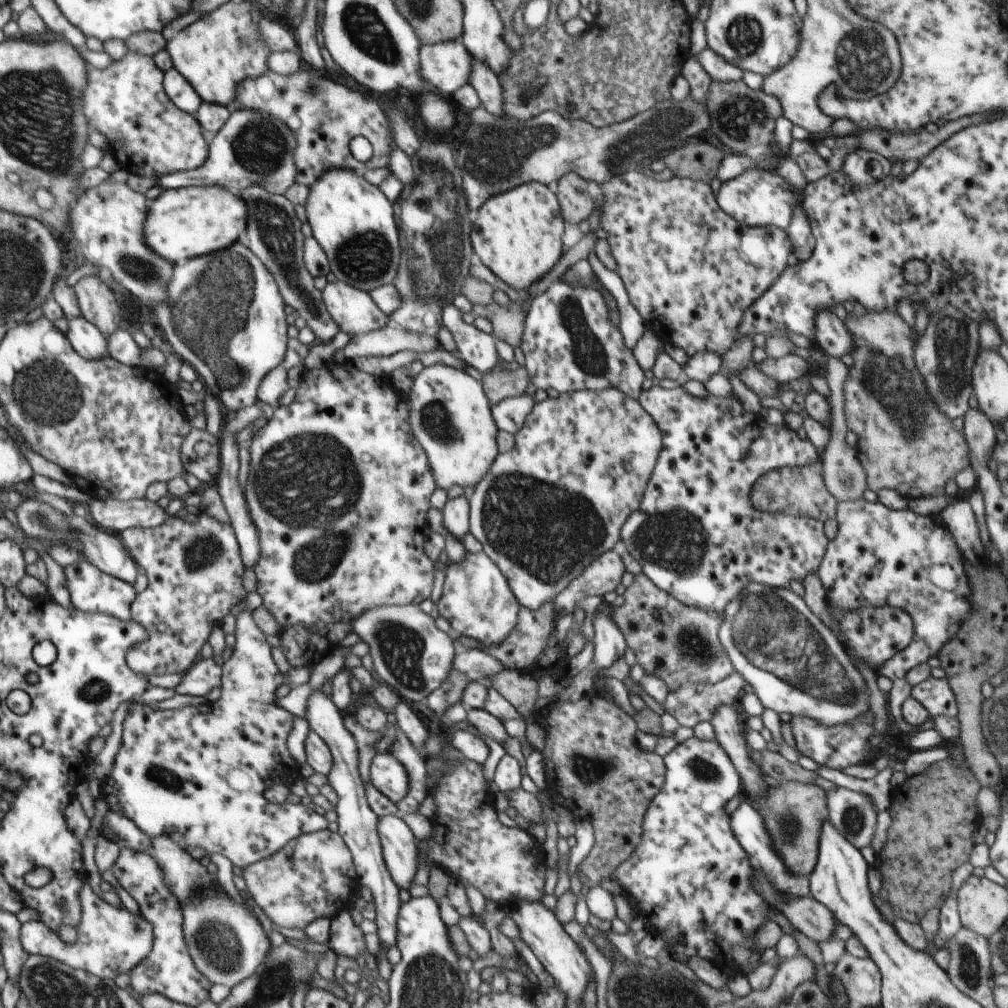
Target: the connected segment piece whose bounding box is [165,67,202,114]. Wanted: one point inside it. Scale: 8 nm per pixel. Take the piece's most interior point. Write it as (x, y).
(182, 93)

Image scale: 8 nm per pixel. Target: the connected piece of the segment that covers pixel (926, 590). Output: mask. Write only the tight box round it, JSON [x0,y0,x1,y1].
[817,498,971,680]

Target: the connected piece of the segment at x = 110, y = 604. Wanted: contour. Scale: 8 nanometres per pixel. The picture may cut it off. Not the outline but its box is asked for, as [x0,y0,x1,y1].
[63,557,137,621]

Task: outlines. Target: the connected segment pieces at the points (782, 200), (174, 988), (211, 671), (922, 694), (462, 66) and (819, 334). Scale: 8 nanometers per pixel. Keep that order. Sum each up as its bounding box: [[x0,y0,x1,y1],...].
[[716,168,797,231],[112,846,213,1007],[175,659,224,697],[910,676,959,717],[419,40,473,95],[815,310,855,357]]

